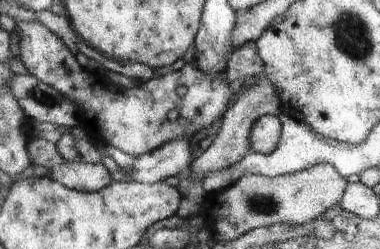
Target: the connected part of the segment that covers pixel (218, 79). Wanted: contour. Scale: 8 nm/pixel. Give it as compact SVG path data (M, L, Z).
M18 21L16 24L16 32L20 36L19 59L28 74L60 91L70 104L75 103L79 109L86 111L90 108L89 112L96 114L95 121L99 123L98 130L105 144L133 157L182 137L205 136L212 124L222 120L228 110L228 100L235 96L224 72L212 77L193 62L186 63L177 71L159 72L156 78L144 82L142 86L110 92L103 88L97 75L76 62L74 54L60 37L41 22Z

